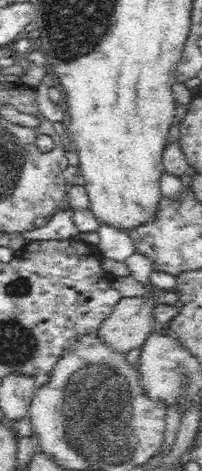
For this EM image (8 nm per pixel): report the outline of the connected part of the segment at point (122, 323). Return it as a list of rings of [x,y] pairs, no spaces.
[[[152,294],[141,295],[138,297],[122,298],[115,306],[108,317],[102,321],[98,334],[100,338],[110,345],[110,348],[118,350],[122,354],[128,353],[131,349],[141,347],[154,330],[154,307],[156,298]]]

